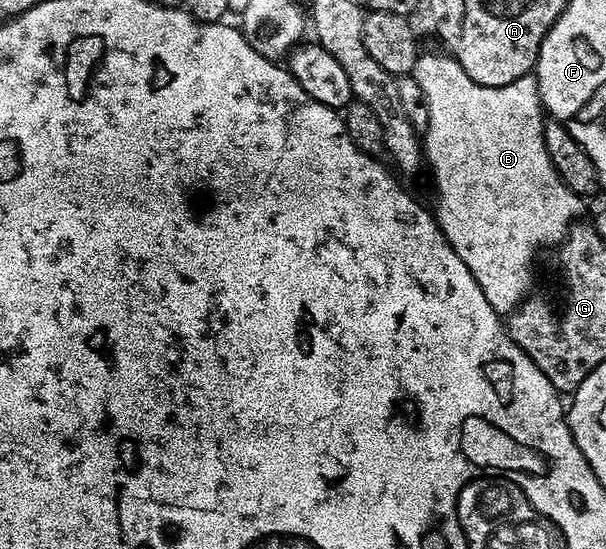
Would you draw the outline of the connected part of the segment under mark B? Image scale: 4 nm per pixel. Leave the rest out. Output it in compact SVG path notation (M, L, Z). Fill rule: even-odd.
M441 54L441 56L417 55L416 64L410 74L418 82L418 86L422 86L422 94L426 94L428 131L423 133L422 147L427 167L429 169L432 167L432 180L436 183L437 204L436 208L434 207L434 215L440 225L440 230L444 233L444 237L448 239L448 245L458 254L458 258L462 258L462 262L466 262L470 274L474 274L474 282L478 282L482 294L486 294L486 302L490 302L490 306L496 313L510 314L523 302L524 297L528 295L533 287L532 259L535 258L536 251L539 248L549 247L548 249L551 249L564 239L564 235L577 219L576 211L579 210L580 204L582 204L581 197L568 189L566 182L562 182L558 170L550 162L550 154L546 150L546 142L544 141L546 120L542 115L540 94L536 91L535 79L531 75L526 75L511 81L506 86L498 86L497 88L494 86L482 86L478 82L471 80L466 74L466 70L462 70L462 66L458 66L458 62L447 54Z

